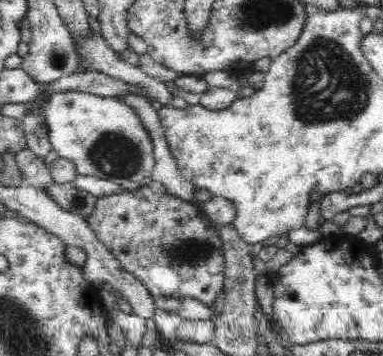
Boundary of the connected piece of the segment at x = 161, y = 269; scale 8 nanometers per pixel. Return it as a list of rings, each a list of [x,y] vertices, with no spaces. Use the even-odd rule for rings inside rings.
[[[151,182],[133,192],[120,192],[100,198],[91,215],[85,217],[90,229],[111,253],[132,273],[153,297],[173,297],[183,300],[191,297],[203,305],[212,306],[217,295],[224,291],[224,256],[220,253],[219,227],[208,218],[201,220],[198,211],[187,202],[171,196],[158,182]]]

